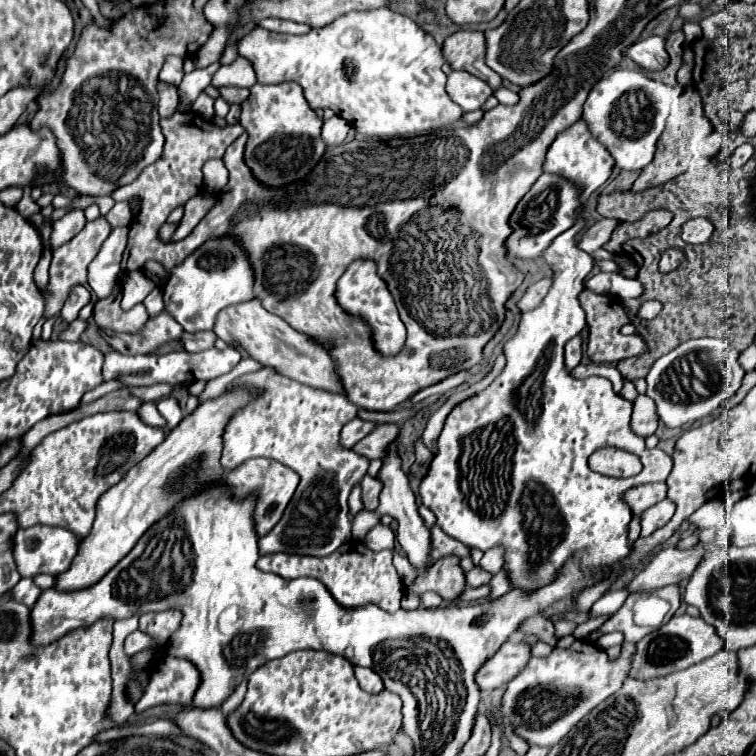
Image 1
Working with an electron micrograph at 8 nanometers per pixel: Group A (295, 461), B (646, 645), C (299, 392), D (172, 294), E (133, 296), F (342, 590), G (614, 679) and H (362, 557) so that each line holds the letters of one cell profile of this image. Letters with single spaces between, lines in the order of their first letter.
A C
B
D
E
F H
G

